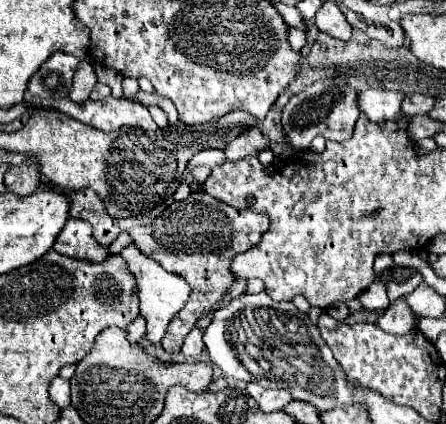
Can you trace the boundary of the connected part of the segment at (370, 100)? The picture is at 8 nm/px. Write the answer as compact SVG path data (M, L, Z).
M368 89L360 91L360 111L366 113L372 121L388 121L398 119L402 115L404 93L400 91L384 91L384 89Z

